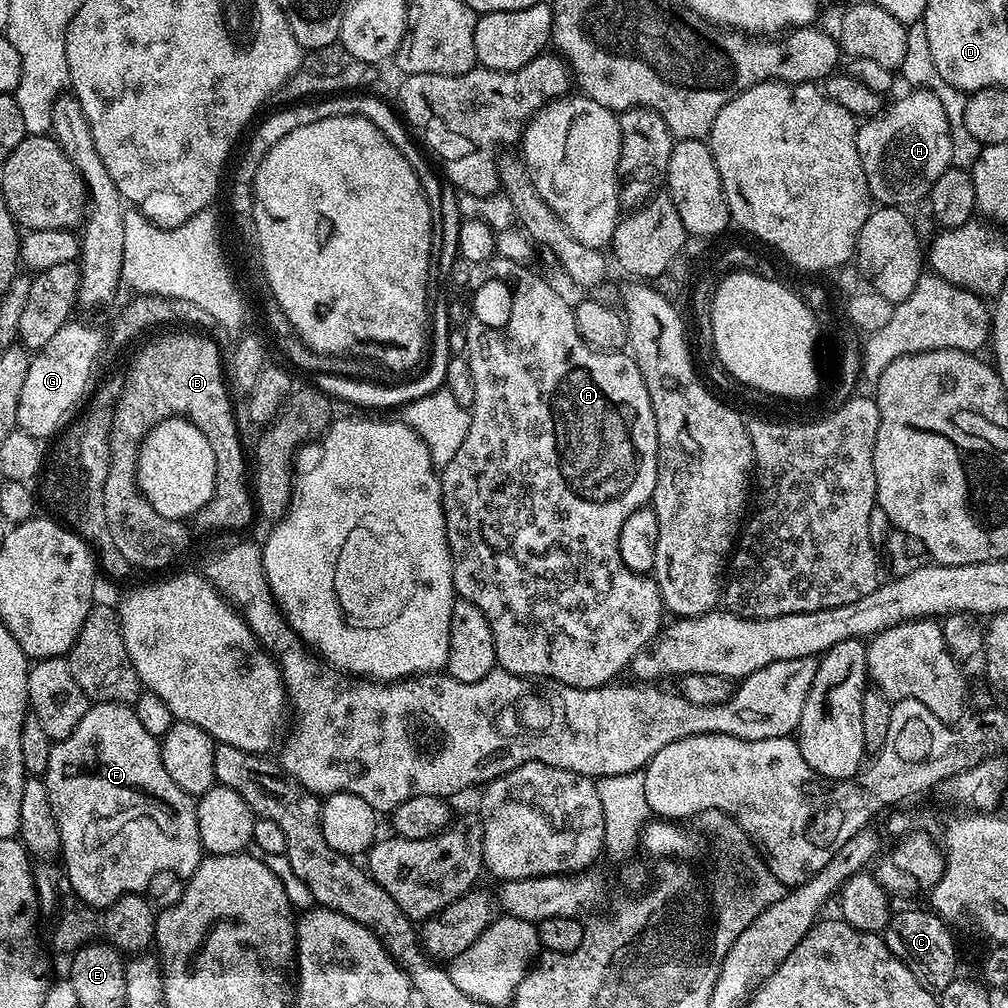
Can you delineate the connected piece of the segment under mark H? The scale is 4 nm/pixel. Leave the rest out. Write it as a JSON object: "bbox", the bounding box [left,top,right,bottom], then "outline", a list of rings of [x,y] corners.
{"bbox":[856,88,952,206],"outline":[[[918,88],[908,90],[901,100],[896,100],[892,105],[885,107],[876,113],[875,116],[865,119],[863,123],[856,129],[856,145],[858,146],[858,158],[862,158],[862,170],[866,174],[866,182],[868,183],[868,191],[875,203],[880,206],[909,206],[908,204],[916,204],[925,199],[928,191],[934,186],[934,182],[938,182],[938,178],[942,178],[945,170],[952,167],[952,139],[950,138],[950,122],[946,122],[946,110],[942,110],[942,102],[938,102],[938,98],[933,92],[927,88]]]}

